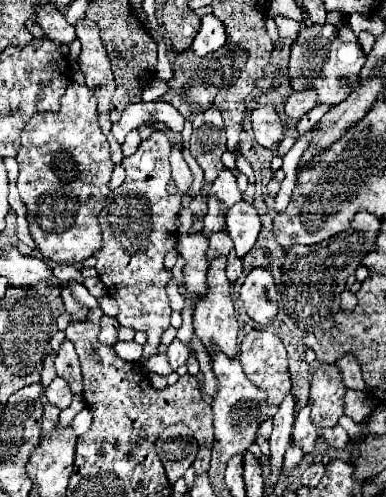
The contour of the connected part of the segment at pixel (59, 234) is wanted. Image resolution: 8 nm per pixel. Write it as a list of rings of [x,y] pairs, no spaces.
[[[71,83],[67,93],[61,97],[61,109],[57,113],[35,113],[21,133],[21,149],[17,153],[19,179],[17,189],[23,203],[27,205],[27,221],[33,241],[45,259],[65,265],[79,265],[83,259],[91,257],[101,245],[99,213],[109,195],[109,179],[113,173],[113,163],[109,155],[109,143],[99,129],[97,101],[89,87]]]

